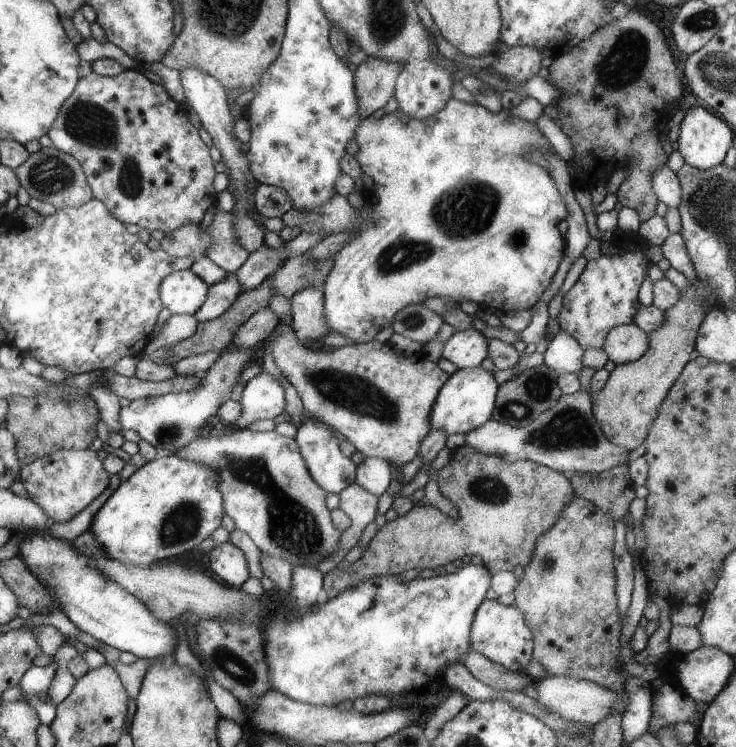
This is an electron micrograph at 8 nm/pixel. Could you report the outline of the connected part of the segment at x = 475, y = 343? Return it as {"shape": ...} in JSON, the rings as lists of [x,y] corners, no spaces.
{"shape":[[[473,330],[455,332],[444,342],[442,357],[457,366],[457,369],[479,367],[488,356],[489,348],[484,336]]]}

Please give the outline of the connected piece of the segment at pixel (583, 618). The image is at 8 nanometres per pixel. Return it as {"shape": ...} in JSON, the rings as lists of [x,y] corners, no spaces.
{"shape":[[[573,495],[573,498],[563,508],[563,512],[559,514],[559,518],[552,525],[549,531],[545,531],[537,540],[533,550],[533,556],[529,564],[526,564],[522,576],[516,582],[515,588],[512,590],[514,594],[514,603],[525,617],[526,624],[533,633],[533,660],[537,660],[545,669],[547,675],[561,675],[572,679],[583,679],[591,681],[612,691],[624,691],[624,677],[617,675],[617,668],[622,665],[626,658],[619,652],[619,636],[623,636],[623,616],[618,603],[618,576],[615,574],[614,563],[614,524],[607,513],[594,505],[591,501],[582,497]]]}

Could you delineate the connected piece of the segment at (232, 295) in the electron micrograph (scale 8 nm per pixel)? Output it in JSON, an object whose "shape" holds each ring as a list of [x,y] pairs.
{"shape":[[[227,273],[225,278],[209,286],[206,302],[192,315],[198,321],[207,322],[222,315],[243,292],[235,273]]]}

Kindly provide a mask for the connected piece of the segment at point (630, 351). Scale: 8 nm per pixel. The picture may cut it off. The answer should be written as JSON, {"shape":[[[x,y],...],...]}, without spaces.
{"shape":[[[627,323],[611,329],[602,344],[602,349],[615,365],[632,363],[647,351],[648,333],[638,325]]]}

